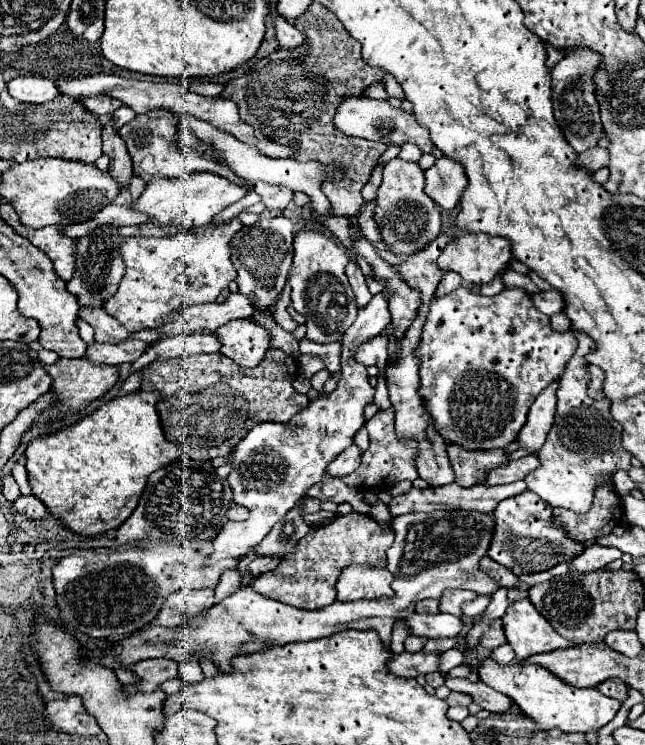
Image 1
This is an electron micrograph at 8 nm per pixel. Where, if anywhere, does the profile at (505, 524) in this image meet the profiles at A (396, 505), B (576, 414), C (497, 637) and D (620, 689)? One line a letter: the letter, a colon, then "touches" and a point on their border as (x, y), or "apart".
A: touches (507, 498)
B: touches (540, 497)
C: apart
D: apart

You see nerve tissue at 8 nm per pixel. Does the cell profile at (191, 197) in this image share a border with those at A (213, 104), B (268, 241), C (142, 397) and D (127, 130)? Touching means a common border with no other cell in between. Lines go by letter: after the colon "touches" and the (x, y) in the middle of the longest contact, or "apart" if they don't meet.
A: apart
B: apart
C: apart
D: touches (181, 176)

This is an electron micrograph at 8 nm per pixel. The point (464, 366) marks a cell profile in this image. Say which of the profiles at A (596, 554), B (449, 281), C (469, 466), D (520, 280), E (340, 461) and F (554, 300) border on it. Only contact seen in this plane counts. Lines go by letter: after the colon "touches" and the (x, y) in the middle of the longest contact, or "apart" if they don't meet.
A: apart
B: touches (447, 292)
C: touches (473, 449)
D: touches (518, 288)
E: apart
F: touches (536, 307)

